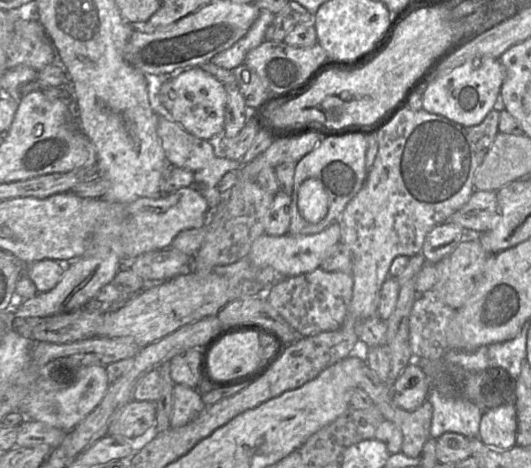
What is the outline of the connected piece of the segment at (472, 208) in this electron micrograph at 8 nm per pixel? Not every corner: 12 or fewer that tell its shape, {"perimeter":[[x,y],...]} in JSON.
{"perimeter":[[474,191],[446,222],[468,233],[492,229],[497,192]]}

